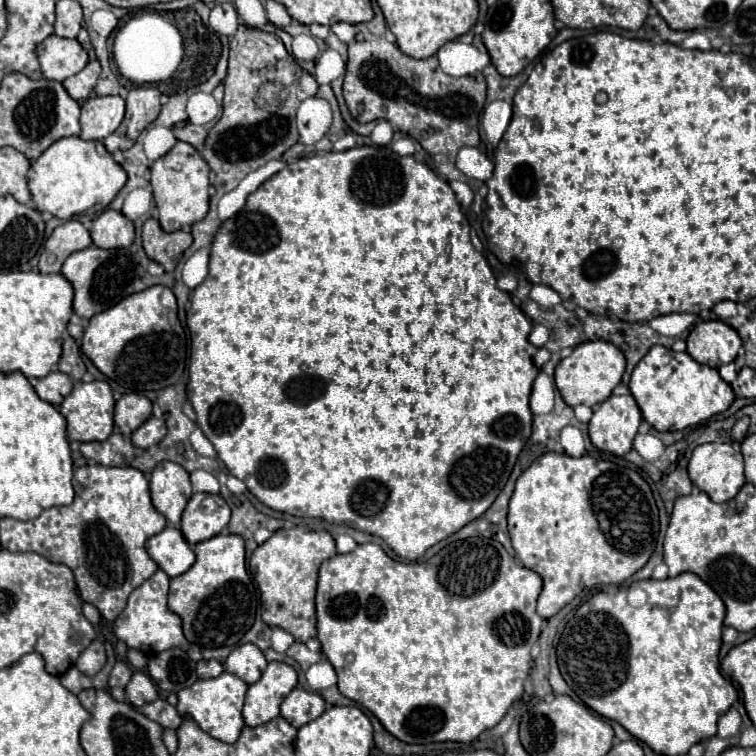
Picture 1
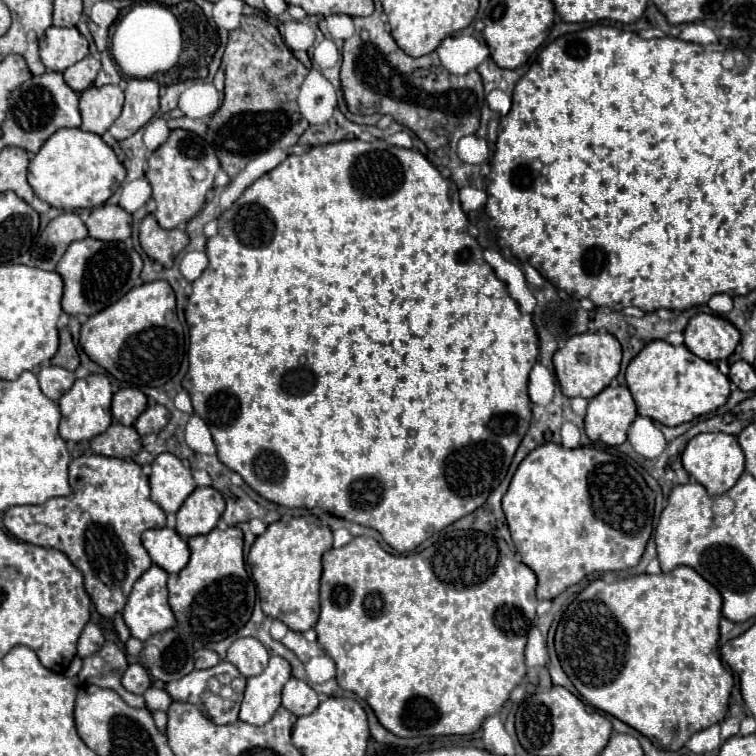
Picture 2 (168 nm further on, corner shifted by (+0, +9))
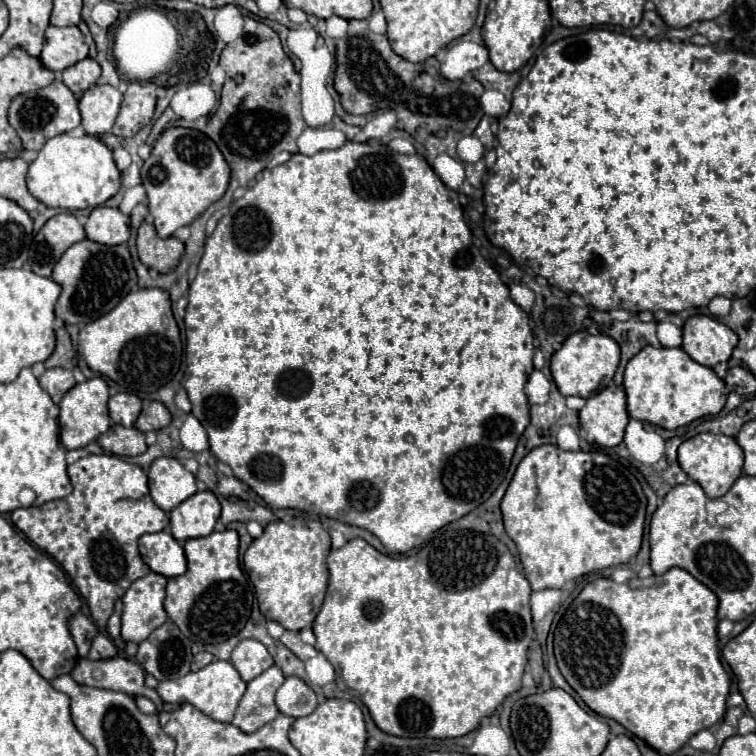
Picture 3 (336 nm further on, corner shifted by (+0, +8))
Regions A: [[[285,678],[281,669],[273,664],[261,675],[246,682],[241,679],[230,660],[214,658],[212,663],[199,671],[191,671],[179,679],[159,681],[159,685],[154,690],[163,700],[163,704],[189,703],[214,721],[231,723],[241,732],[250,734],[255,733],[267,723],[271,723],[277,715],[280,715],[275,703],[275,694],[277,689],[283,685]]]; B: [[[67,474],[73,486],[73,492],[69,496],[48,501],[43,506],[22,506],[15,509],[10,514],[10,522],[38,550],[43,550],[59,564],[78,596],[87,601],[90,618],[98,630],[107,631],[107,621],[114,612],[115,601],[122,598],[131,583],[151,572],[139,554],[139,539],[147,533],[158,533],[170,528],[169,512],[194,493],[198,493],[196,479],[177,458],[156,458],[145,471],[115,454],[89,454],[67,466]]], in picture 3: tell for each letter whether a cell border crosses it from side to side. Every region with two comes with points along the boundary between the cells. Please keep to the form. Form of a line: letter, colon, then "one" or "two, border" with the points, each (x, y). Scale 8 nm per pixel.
A: two, border (246, 682), (245, 690), (238, 701), (230, 722)
B: two, border (147, 471), (147, 485), (150, 497), (162, 510), (168, 513)

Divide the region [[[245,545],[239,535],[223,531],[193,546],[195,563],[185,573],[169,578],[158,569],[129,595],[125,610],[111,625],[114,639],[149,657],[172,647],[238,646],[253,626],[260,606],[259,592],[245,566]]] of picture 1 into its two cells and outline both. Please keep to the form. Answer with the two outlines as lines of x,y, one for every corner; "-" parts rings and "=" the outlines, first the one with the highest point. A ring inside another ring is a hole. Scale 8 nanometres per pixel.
223,531
195,544
195,563
185,573
170,578
168,606
179,615
184,637
190,646
238,646
253,626
260,600
256,584
245,566
245,545
239,535
=
158,569
153,576
144,581
128,597
125,610
118,615
111,625
115,640
126,643
128,648
139,649
146,655
153,656
160,651
179,647
187,650
190,645
182,631
182,621
176,613
173,613
168,606
168,591
170,578
165,571

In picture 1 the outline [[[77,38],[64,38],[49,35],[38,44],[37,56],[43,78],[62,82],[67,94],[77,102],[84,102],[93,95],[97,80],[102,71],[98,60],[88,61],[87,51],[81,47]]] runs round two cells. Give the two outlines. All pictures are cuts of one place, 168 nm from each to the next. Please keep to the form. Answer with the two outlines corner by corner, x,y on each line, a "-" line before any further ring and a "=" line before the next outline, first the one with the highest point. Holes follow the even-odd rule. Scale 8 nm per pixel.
49,35
38,44
37,56
43,78
63,82
87,65
87,51
77,38
=
98,60
88,61
79,73
65,79
62,85
72,99
82,103
93,95
101,71
102,68

